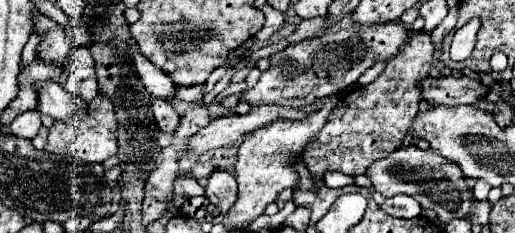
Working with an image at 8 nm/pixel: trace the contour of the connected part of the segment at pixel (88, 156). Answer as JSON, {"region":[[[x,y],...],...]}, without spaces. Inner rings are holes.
{"region":[[[103,94],[95,97],[89,103],[89,117],[85,121],[67,119],[67,121],[55,121],[55,125],[49,129],[49,141],[45,145],[47,153],[59,153],[59,155],[71,155],[81,159],[83,163],[101,163],[107,157],[117,153],[117,123],[115,113],[111,107],[111,101]]]}

